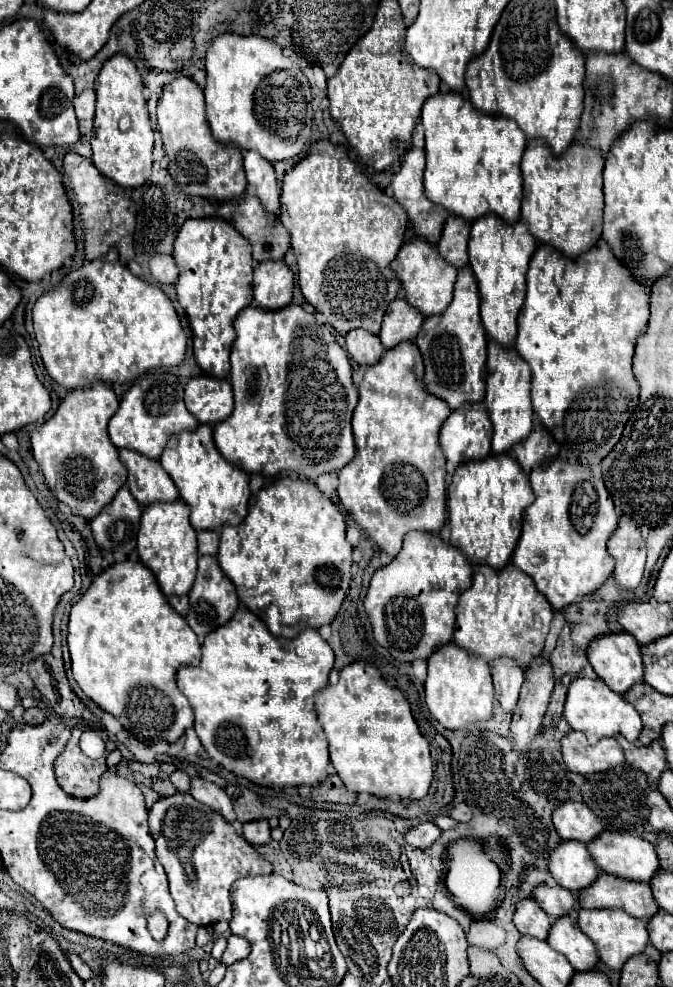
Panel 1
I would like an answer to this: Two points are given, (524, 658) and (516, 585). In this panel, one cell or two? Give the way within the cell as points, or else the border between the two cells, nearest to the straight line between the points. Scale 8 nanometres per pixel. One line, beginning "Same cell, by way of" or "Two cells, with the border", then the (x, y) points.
Same cell, by way of (525, 618)

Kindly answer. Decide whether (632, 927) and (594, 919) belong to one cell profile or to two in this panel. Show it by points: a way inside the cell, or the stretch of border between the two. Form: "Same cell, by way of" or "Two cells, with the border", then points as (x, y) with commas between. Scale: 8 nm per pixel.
Same cell, by way of (628, 923), (618, 920)

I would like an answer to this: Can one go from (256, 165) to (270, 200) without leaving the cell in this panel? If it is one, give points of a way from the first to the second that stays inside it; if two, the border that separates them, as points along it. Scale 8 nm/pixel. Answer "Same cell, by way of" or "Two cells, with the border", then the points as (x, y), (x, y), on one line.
Same cell, by way of (269, 174)

